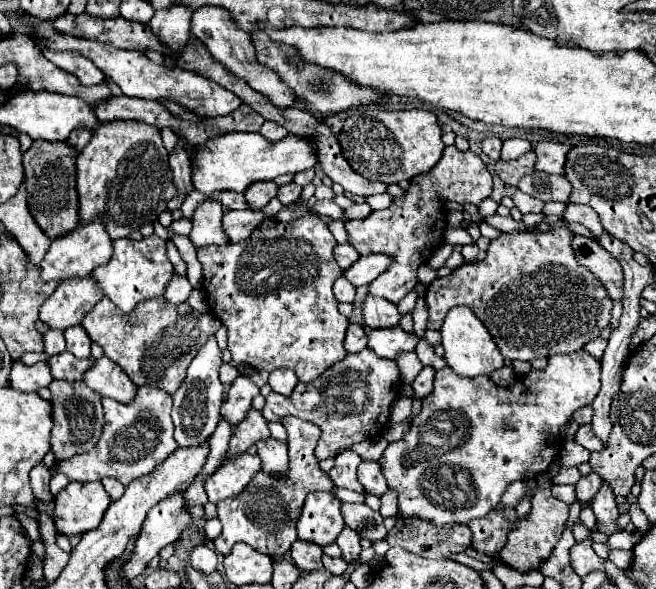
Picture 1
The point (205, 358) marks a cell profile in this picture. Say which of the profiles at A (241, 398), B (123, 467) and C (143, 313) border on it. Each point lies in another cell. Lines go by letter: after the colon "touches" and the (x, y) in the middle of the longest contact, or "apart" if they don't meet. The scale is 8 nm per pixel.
A: touches (222, 403)
B: touches (173, 422)
C: touches (189, 363)

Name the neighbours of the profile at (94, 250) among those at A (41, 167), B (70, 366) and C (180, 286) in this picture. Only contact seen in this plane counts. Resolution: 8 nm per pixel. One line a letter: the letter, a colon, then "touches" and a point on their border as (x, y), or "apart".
A: touches (65, 232)
B: apart
C: apart

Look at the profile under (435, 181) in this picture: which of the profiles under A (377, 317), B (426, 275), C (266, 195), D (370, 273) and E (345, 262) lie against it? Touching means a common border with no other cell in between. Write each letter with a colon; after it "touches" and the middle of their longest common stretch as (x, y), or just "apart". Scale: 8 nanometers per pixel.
A: touches (384, 298)
B: touches (417, 270)
C: apart
D: touches (382, 271)
E: touches (355, 248)

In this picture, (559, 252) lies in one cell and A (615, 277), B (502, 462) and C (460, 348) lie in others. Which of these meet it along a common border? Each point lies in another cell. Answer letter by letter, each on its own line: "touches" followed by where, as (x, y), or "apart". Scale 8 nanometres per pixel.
A: touches (589, 269)
B: touches (565, 352)
C: touches (481, 323)

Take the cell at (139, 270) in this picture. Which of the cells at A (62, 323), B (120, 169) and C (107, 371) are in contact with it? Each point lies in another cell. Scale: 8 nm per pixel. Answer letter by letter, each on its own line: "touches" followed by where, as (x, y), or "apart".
A: touches (98, 284)
B: touches (121, 237)
C: apart

